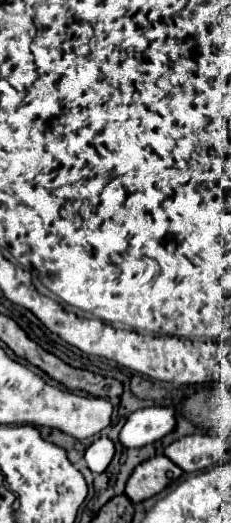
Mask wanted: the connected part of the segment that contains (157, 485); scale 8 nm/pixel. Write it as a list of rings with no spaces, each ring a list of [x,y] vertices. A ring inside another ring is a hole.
[[[153,456],[153,458],[141,462],[133,470],[133,474],[131,474],[129,482],[127,482],[125,494],[135,504],[143,502],[143,500],[163,492],[181,474],[183,474],[183,470],[177,464],[173,464],[169,458]]]

